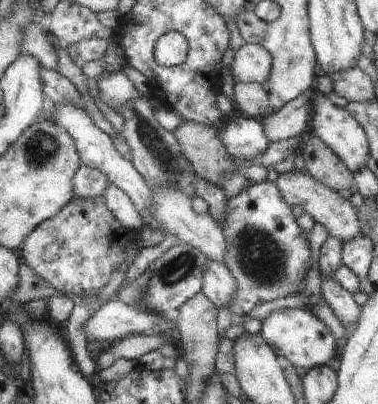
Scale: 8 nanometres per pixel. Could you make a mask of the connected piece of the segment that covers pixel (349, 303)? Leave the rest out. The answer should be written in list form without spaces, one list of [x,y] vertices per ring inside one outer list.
[[[323,273],[322,278],[324,301],[332,307],[333,313],[337,314],[351,335],[359,323],[362,307],[357,303],[354,295],[335,278],[327,278]]]

